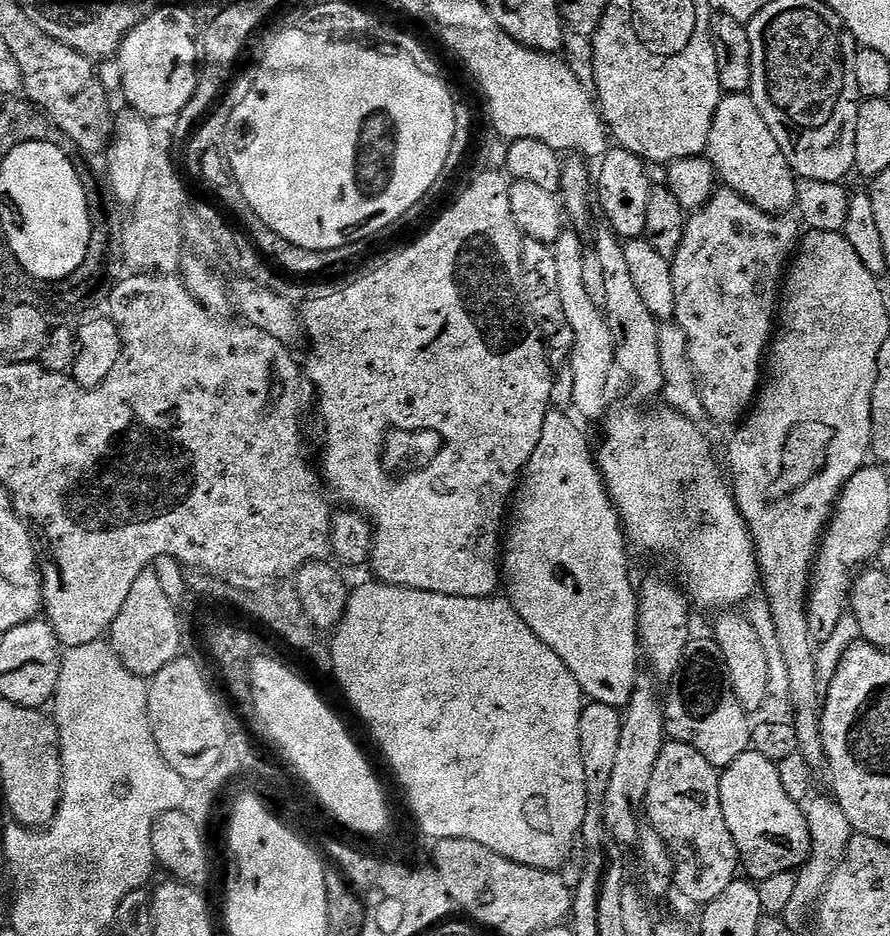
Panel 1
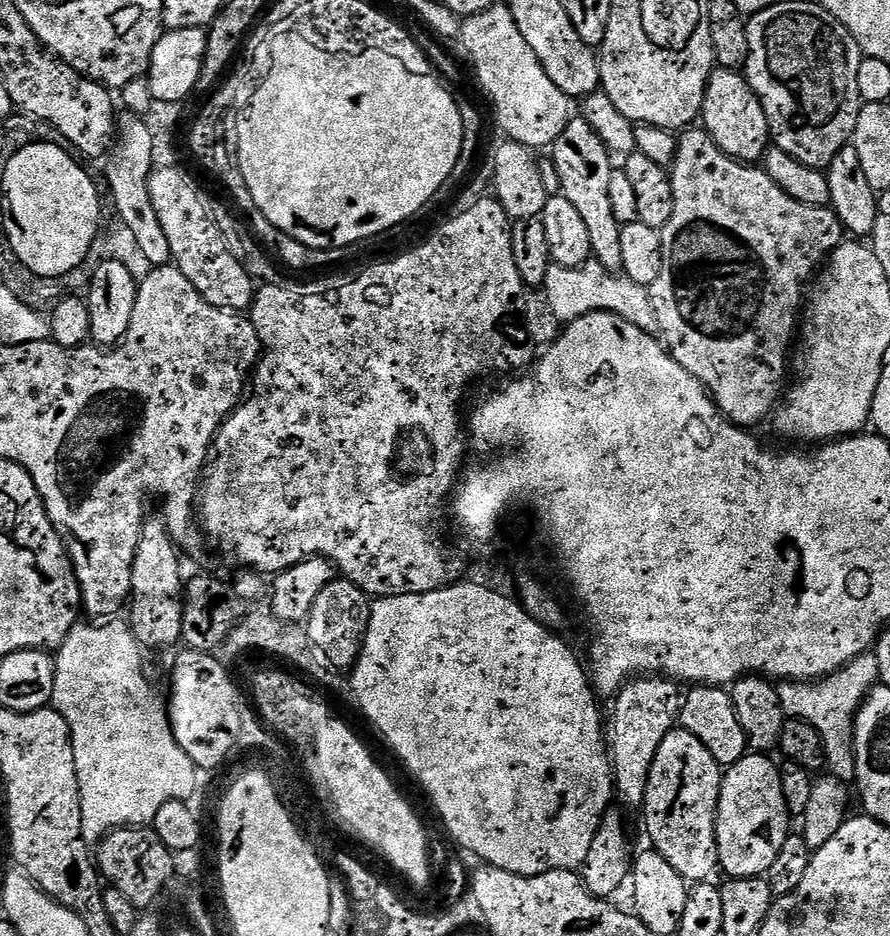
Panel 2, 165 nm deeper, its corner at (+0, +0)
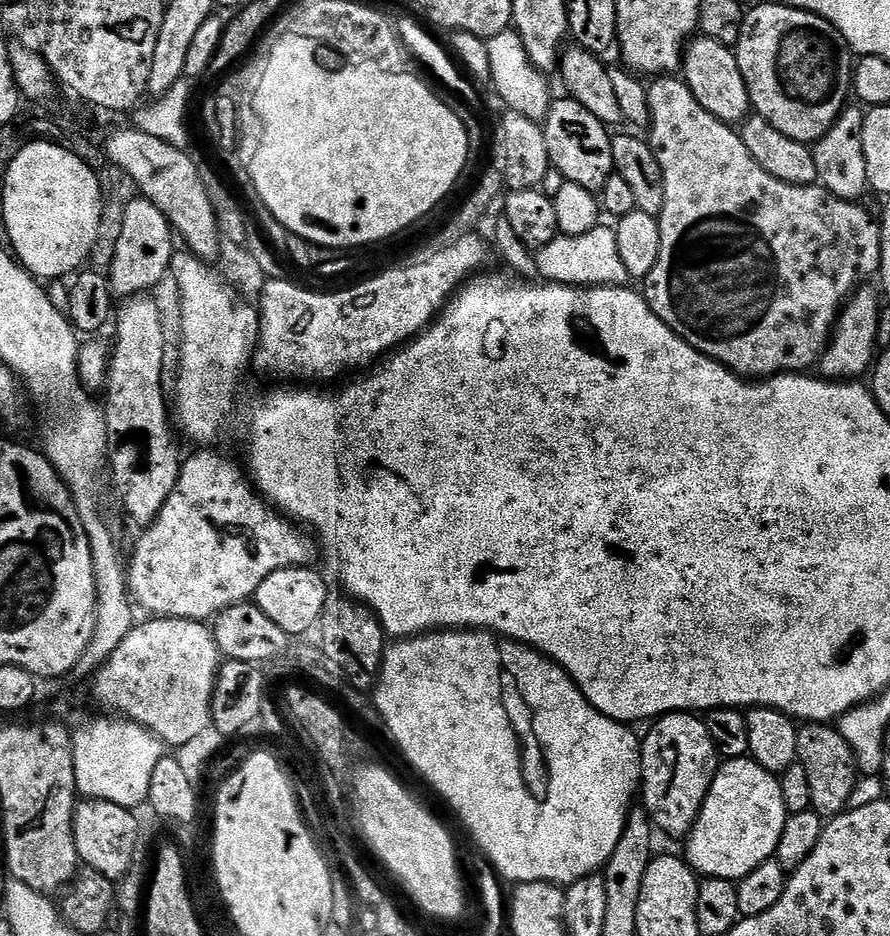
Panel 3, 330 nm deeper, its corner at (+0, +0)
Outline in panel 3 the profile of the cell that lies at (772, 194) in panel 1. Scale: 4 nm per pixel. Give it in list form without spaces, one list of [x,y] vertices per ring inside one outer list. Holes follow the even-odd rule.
[[[705,35],[693,39],[687,45],[682,61],[682,79],[696,101],[725,124],[739,125],[749,115],[752,99],[742,78],[742,70],[738,70],[736,53],[729,45],[714,42]]]

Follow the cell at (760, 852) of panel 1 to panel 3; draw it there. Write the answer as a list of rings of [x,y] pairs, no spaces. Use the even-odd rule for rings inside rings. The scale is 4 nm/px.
[[[751,758],[721,763],[720,770],[708,791],[708,797],[704,799],[704,805],[700,807],[700,816],[696,819],[696,825],[686,837],[688,865],[692,867],[693,872],[704,878],[739,882],[742,878],[746,878],[746,874],[758,870],[762,862],[775,857],[776,847],[789,815],[782,802],[779,779],[773,773],[767,772]]]

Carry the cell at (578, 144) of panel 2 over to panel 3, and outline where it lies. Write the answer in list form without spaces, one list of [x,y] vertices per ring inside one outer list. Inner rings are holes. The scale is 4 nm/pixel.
[[[571,98],[553,99],[548,115],[542,121],[548,163],[563,174],[565,181],[577,183],[586,190],[598,194],[614,175],[612,136],[609,129],[586,106]]]

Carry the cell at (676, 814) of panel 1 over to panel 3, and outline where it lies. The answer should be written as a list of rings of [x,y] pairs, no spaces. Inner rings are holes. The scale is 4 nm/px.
[[[670,712],[667,716],[659,717],[651,725],[652,728],[642,736],[640,749],[640,786],[642,789],[642,807],[657,829],[660,828],[668,836],[687,837],[696,819],[700,816],[700,807],[708,797],[710,786],[714,782],[722,763],[716,754],[716,747],[706,730],[703,719],[690,712]]]

